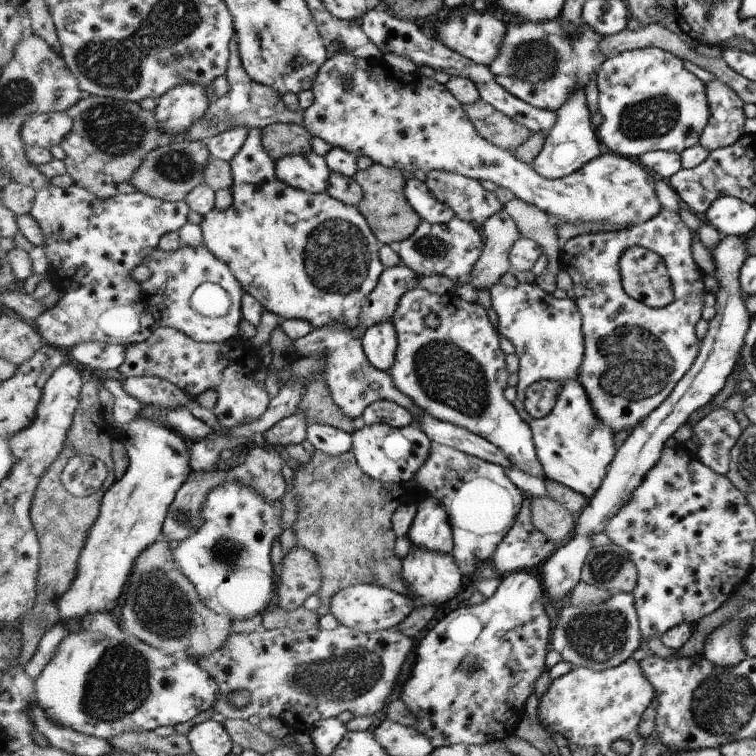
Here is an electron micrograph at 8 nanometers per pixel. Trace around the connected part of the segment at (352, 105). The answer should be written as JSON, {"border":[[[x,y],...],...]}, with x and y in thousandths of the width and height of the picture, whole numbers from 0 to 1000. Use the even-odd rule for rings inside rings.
{"border":[[[455,69],[444,70],[442,77],[437,77],[435,81],[431,81],[430,86],[421,93],[419,102],[415,103],[415,114],[413,114],[411,119],[415,123],[415,134],[409,143],[402,144],[405,156],[402,156],[401,164],[403,171],[409,173],[411,179],[426,183],[427,187],[434,188],[434,190],[438,190],[440,194],[455,196],[458,201],[466,201],[466,204],[471,204],[476,208],[487,206],[492,209],[492,214],[495,216],[504,216],[505,220],[525,222],[537,231],[544,231],[548,224],[558,225],[562,231],[571,225],[587,225],[590,228],[608,229],[616,231],[619,235],[649,238],[653,243],[664,246],[664,249],[677,251],[684,262],[693,265],[693,267],[698,267],[698,270],[710,272],[722,283],[733,283],[733,286],[738,286],[738,288],[743,291],[745,296],[761,296],[765,292],[804,294],[804,296],[810,296],[810,299],[828,299],[828,296],[843,298],[860,291],[860,288],[865,288],[865,286],[873,282],[877,275],[873,270],[873,265],[870,265],[870,259],[868,259],[868,251],[865,251],[865,243],[868,243],[870,234],[865,233],[861,228],[852,225],[841,212],[831,210],[823,205],[816,205],[815,202],[806,200],[804,204],[795,204],[791,209],[784,209],[778,214],[778,217],[770,220],[767,225],[762,225],[762,228],[758,228],[751,233],[745,233],[743,235],[733,238],[720,235],[717,231],[713,231],[700,216],[685,212],[685,208],[679,201],[663,197],[653,189],[646,188],[642,183],[638,183],[636,179],[632,177],[626,161],[622,161],[616,147],[614,146],[614,139],[610,135],[606,135],[606,131],[601,130],[599,124],[595,124],[590,112],[579,111],[573,102],[560,102],[558,99],[553,99],[552,93],[544,97],[532,95],[528,91],[524,94],[521,90],[516,89],[511,81],[508,81],[507,75],[484,79],[480,77],[471,77],[468,73]]]}

